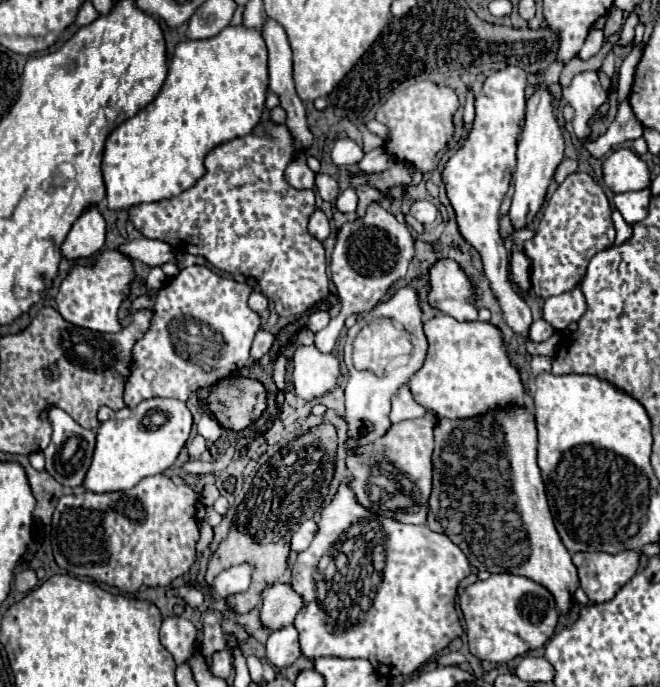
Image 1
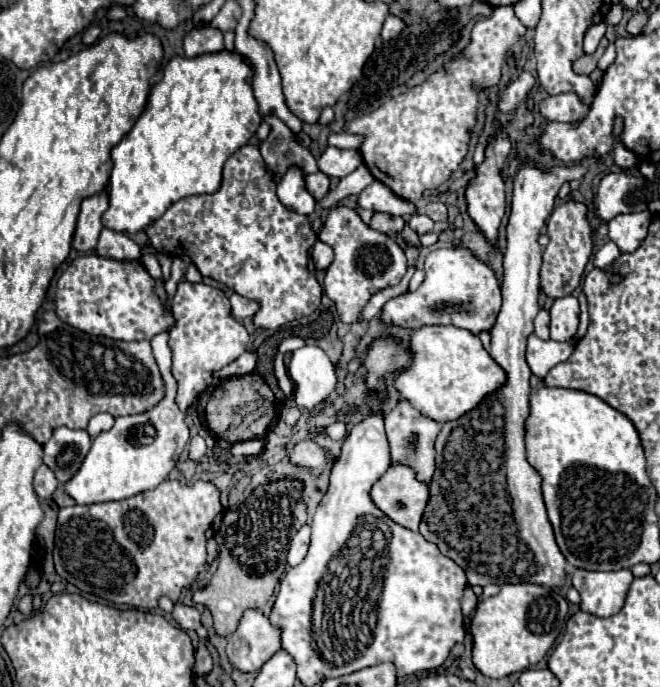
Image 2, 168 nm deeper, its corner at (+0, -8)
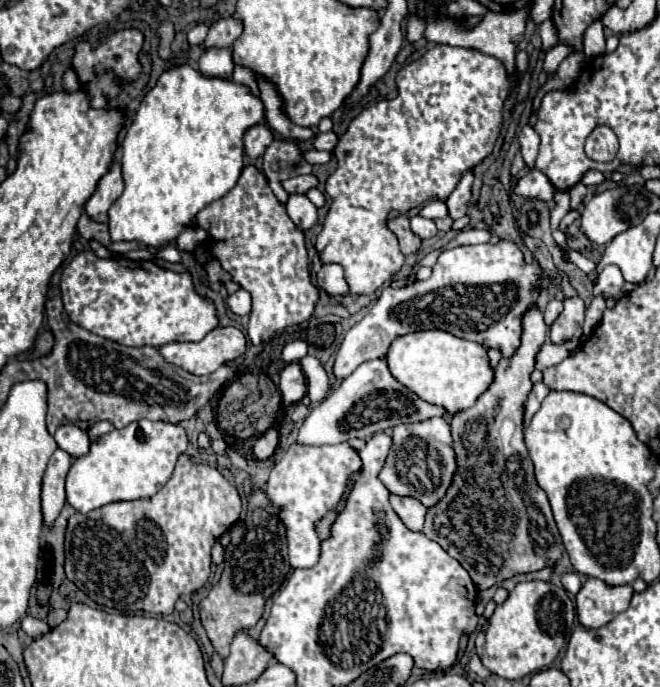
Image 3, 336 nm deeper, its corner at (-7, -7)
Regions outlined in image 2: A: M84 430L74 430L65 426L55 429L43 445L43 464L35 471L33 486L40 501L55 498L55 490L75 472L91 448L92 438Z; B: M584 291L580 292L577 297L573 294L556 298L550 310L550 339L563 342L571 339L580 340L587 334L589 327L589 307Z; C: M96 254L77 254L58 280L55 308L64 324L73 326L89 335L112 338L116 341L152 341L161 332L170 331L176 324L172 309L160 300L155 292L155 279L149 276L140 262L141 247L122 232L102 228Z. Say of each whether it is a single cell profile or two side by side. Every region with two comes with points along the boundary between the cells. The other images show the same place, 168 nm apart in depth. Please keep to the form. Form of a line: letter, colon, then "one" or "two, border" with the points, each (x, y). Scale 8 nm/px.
A: two, border (43, 463), (52, 471), (61, 485)
B: two, border (577, 297), (579, 318), (574, 338)
C: two, border (96, 254), (114, 259), (139, 260)

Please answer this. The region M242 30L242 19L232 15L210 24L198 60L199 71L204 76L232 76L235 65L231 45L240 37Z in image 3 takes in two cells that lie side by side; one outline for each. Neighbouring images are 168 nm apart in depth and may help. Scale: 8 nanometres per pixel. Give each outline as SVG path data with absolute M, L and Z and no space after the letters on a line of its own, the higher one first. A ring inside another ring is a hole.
M232 15L219 18L219 20L215 20L214 23L210 24L206 40L204 40L201 48L231 47L234 41L242 34L242 30L242 19Z
M208 47L201 51L198 64L204 76L232 76L235 65L231 47Z

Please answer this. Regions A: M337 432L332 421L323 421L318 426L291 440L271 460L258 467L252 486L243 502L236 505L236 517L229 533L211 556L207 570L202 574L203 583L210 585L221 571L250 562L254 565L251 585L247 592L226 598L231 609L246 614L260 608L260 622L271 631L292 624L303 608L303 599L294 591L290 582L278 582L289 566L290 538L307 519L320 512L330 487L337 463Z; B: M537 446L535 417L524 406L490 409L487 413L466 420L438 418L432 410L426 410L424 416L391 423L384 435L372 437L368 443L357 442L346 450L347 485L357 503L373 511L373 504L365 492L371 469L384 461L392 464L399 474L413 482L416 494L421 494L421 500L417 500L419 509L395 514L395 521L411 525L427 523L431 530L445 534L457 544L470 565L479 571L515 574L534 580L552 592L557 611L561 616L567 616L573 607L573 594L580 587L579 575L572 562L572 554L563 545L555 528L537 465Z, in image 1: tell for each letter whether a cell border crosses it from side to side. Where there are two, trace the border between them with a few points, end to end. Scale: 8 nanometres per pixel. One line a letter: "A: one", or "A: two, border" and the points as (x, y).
A: two, border (277, 582), (274, 581), (261, 593), (259, 607)
B: two, border (439, 418), (433, 429), (431, 493), (427, 503), (426, 522)

